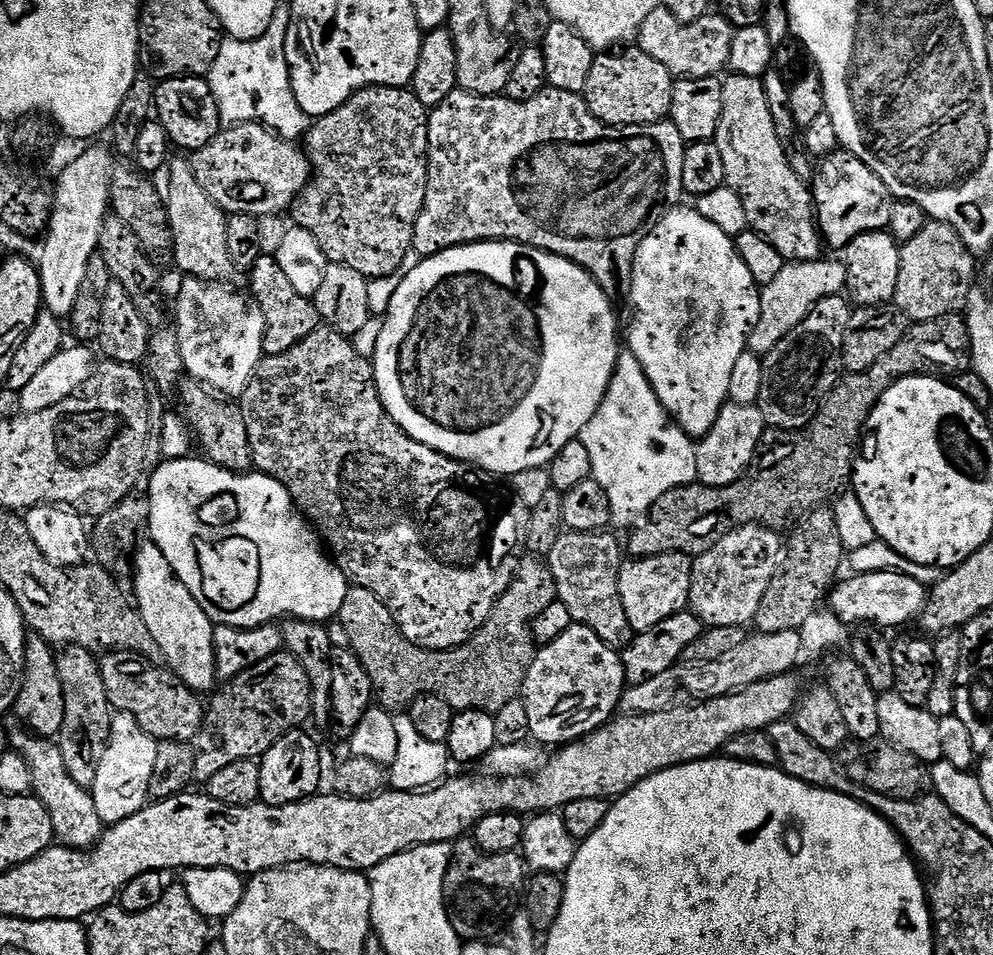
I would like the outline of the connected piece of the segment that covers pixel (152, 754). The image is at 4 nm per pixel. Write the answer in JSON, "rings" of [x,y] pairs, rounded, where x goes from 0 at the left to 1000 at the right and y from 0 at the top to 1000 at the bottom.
{"rings":[[[117,746],[110,760],[110,775],[99,801],[98,814],[91,826],[103,862],[112,865],[123,861],[150,841],[151,810],[155,810],[158,794],[159,776],[139,760],[139,752],[135,752],[135,748]]]}

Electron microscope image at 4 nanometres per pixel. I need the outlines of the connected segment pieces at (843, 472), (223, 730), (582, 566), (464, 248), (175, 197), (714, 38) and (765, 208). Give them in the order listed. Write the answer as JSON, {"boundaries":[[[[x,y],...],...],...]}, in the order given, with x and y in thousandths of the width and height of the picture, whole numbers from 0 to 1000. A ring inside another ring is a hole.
{"boundaries":[[[[950,331],[944,335],[938,336],[934,340],[935,348],[922,348],[922,346],[915,347],[914,351],[908,354],[908,358],[904,358],[904,362],[900,362],[900,366],[896,366],[896,371],[892,371],[892,375],[887,375],[885,379],[880,379],[880,383],[876,383],[876,387],[871,390],[859,390],[851,393],[847,397],[846,401],[842,403],[842,406],[836,414],[830,423],[826,427],[826,432],[820,437],[810,448],[803,448],[801,450],[773,450],[770,451],[769,458],[765,460],[765,468],[761,471],[761,481],[758,485],[754,486],[752,494],[745,499],[744,503],[740,503],[735,509],[730,511],[716,511],[710,507],[704,505],[699,507],[692,507],[689,511],[680,511],[675,513],[667,521],[663,521],[663,526],[658,532],[649,539],[649,541],[635,554],[632,570],[630,565],[630,578],[633,583],[648,584],[651,582],[662,582],[663,580],[691,580],[698,584],[706,582],[708,578],[713,578],[720,572],[725,564],[731,559],[738,557],[740,553],[749,553],[753,549],[768,549],[770,553],[776,553],[778,555],[789,554],[789,549],[793,547],[794,540],[798,540],[802,536],[802,528],[818,528],[814,530],[830,530],[839,523],[840,517],[847,517],[855,514],[858,505],[858,488],[864,476],[864,466],[868,460],[868,453],[870,450],[870,443],[876,438],[876,434],[880,429],[880,425],[888,417],[888,413],[892,413],[892,408],[896,408],[896,404],[900,404],[910,394],[942,394],[944,396],[959,396],[969,390],[974,390],[978,386],[979,375],[977,372],[977,365],[967,352],[963,348],[958,348],[955,345],[957,339],[956,332]]],[[[289,682],[276,684],[229,713],[225,719],[212,730],[213,734],[208,734],[205,759],[195,776],[197,813],[201,815],[220,810],[220,806],[232,802],[232,798],[261,797],[276,777],[312,754],[312,710]]],[[[568,555],[558,571],[558,576],[550,583],[552,590],[551,602],[560,610],[560,627],[574,639],[574,647],[578,653],[585,653],[593,658],[606,672],[614,677],[626,681],[637,668],[634,650],[630,648],[630,639],[626,635],[626,622],[622,622],[622,605],[626,590],[626,570],[618,562],[606,557],[574,557]]],[[[493,251],[482,255],[464,255],[461,260],[450,260],[436,268],[428,268],[417,283],[403,289],[401,304],[393,312],[393,320],[386,332],[385,351],[381,362],[373,374],[379,407],[389,425],[391,436],[399,445],[422,465],[433,467],[455,482],[465,482],[504,501],[515,501],[522,492],[546,490],[554,485],[570,467],[570,463],[581,460],[584,452],[598,438],[614,396],[620,386],[620,377],[626,368],[626,352],[620,349],[620,327],[617,315],[598,295],[598,291],[578,274],[535,260],[529,255],[518,255],[506,251]]],[[[170,166],[167,173],[168,184],[169,201],[167,197],[167,213],[169,216],[169,231],[171,232],[171,241],[173,242],[173,270],[176,280],[179,279],[183,284],[189,285],[185,287],[188,287],[195,293],[205,293],[209,297],[221,297],[235,304],[245,303],[248,297],[247,286],[236,276],[235,271],[232,270],[231,259],[229,258],[231,223],[225,222],[213,210],[211,203],[207,203],[207,199],[203,199],[203,195],[199,195],[199,186],[195,186],[193,173],[188,166]]],[[[663,6],[653,16],[651,23],[647,23],[639,45],[646,54],[655,57],[659,65],[667,65],[678,81],[698,84],[721,80],[733,71],[738,32],[728,16],[714,15],[703,19],[703,23],[688,25],[679,19],[679,15],[675,15],[675,10]]],[[[733,77],[727,84],[727,124],[719,150],[727,157],[732,196],[747,207],[753,238],[767,245],[791,274],[808,276],[827,271],[828,248],[815,194],[797,176],[792,157],[779,136],[769,86],[763,80]]]]}

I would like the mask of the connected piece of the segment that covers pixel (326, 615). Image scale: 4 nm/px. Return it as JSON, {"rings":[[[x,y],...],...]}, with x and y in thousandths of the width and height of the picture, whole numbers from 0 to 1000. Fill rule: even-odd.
{"rings":[[[208,480],[201,482],[186,481],[166,481],[163,486],[157,490],[157,495],[153,498],[153,504],[149,507],[147,523],[149,526],[149,547],[147,557],[152,569],[158,570],[175,601],[195,622],[199,635],[211,646],[215,654],[226,654],[240,659],[254,659],[264,657],[266,653],[285,650],[287,647],[296,649],[317,649],[319,651],[330,651],[330,648],[341,646],[344,639],[344,630],[348,626],[351,618],[351,610],[344,601],[344,597],[337,591],[328,577],[321,560],[316,556],[313,548],[304,542],[301,535],[296,534],[294,518],[276,501],[266,497],[264,494],[257,492],[243,496],[233,494],[227,490],[221,490],[219,486],[211,485]]]}

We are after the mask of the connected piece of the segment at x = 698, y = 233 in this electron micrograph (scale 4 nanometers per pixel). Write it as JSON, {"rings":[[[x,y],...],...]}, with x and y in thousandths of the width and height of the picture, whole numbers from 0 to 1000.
{"rings":[[[682,216],[672,222],[647,249],[638,266],[636,284],[636,345],[630,348],[630,364],[647,379],[663,421],[681,441],[683,447],[698,459],[710,457],[719,446],[723,434],[734,422],[733,409],[739,383],[747,370],[753,368],[753,355],[763,341],[766,303],[755,291],[751,274],[741,261],[741,252],[727,245],[719,232],[707,228],[700,217]]]}

